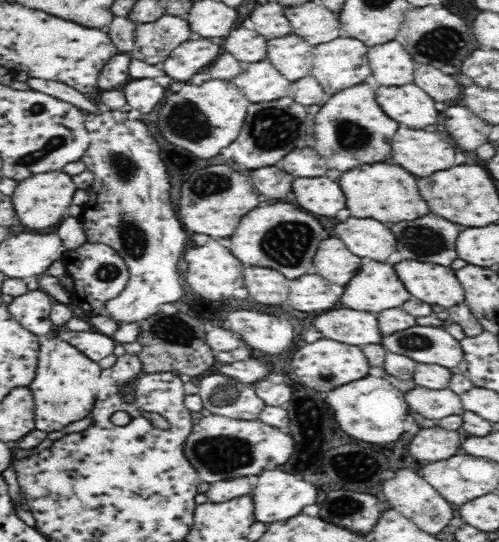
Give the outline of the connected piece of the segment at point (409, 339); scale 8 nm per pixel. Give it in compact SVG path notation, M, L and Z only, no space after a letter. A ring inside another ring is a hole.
M410 326L404 330L396 330L392 334L383 335L380 344L386 351L408 356L416 363L436 364L448 369L458 366L464 357L459 341L453 338L446 329L440 329L440 327Z

